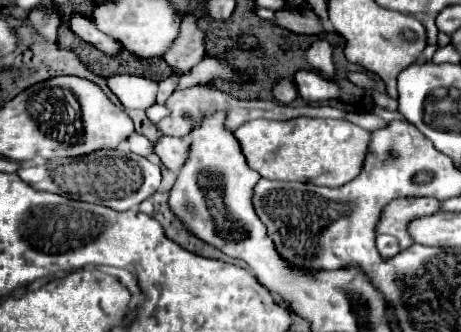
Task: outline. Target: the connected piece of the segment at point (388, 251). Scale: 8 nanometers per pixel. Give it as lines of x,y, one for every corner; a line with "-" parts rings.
382,235
382,239
380,239
380,255
382,257
392,257
398,251
400,251
398,239
396,237
390,237
390,235

